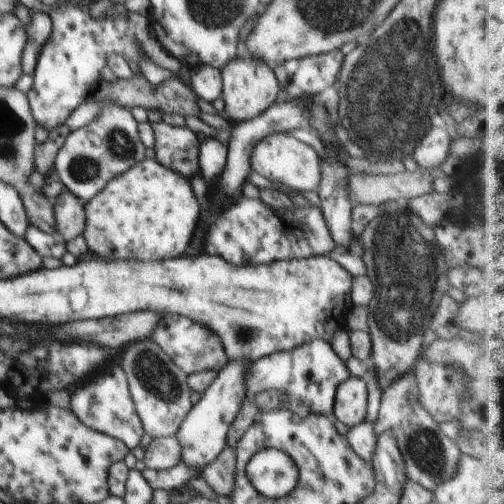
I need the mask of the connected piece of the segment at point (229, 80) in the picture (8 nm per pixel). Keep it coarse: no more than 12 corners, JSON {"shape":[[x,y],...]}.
{"shape":[[252,56],[221,69],[223,112],[252,120],[278,100],[274,68]]}

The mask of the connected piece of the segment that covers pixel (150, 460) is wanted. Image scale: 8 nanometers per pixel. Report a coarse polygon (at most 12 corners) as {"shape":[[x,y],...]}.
{"shape":[[174,437],[152,439],[144,464],[164,470],[182,460]]}

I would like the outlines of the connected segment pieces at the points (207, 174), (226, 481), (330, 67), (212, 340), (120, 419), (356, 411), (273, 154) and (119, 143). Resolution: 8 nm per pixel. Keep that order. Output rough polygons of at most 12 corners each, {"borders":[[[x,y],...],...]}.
{"borders":[[[206,137],[200,145],[200,175],[219,178],[230,144]],[[226,445],[201,475],[217,496],[236,480],[235,448]],[[340,49],[299,59],[292,88],[312,96],[335,86]],[[166,314],[149,340],[187,375],[229,362],[208,326]],[[108,366],[71,388],[84,426],[130,451],[144,436],[127,376]],[[350,376],[337,388],[333,418],[362,424],[368,408],[365,379]],[[276,133],[260,140],[252,170],[300,192],[318,191],[321,159]],[[109,103],[56,156],[87,203],[145,158],[131,110]]]}

